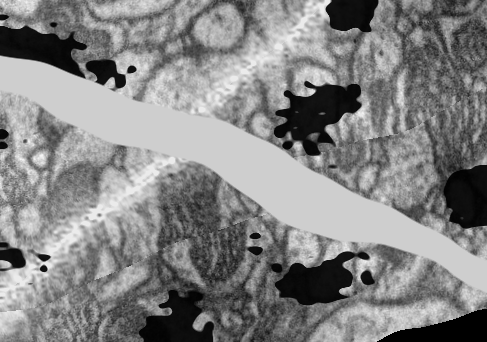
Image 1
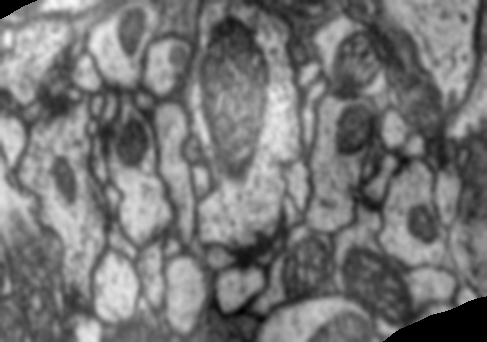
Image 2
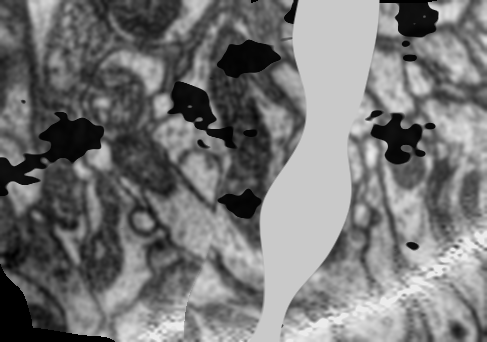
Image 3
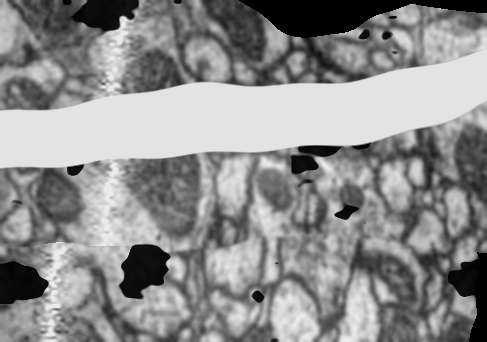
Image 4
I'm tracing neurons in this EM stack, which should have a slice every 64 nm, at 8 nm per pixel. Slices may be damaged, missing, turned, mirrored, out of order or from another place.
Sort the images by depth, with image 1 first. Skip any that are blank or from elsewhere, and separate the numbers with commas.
1, 3, 2, 4

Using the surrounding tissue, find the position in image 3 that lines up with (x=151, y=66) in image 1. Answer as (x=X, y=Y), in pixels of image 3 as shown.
(x=244, y=296)

